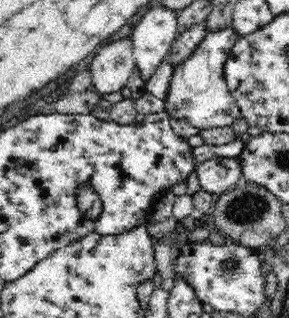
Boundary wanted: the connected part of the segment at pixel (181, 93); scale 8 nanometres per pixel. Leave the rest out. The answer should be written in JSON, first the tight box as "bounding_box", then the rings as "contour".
{"bounding_box":[163,27,242,130],"contour":[[[233,27],[209,31],[198,46],[191,51],[191,54],[174,67],[170,87],[163,104],[163,110],[170,118],[186,120],[192,126],[206,130],[234,124],[234,120],[242,116],[238,103],[225,80],[225,62],[228,60],[230,50],[240,37]]]}

